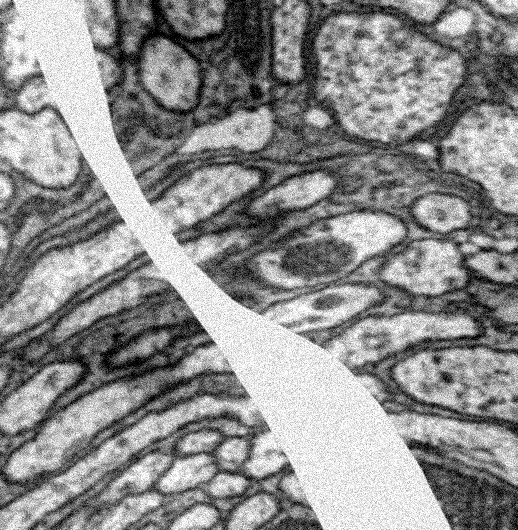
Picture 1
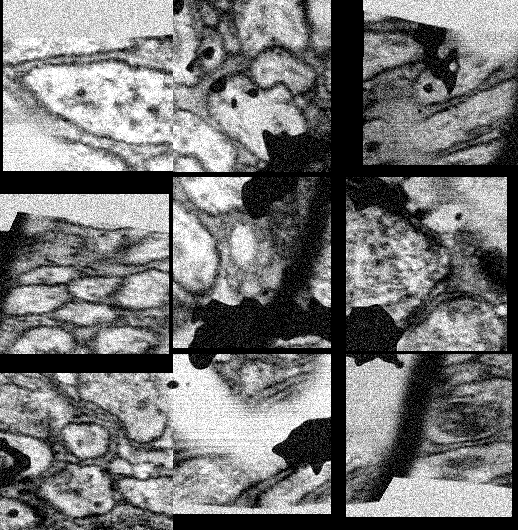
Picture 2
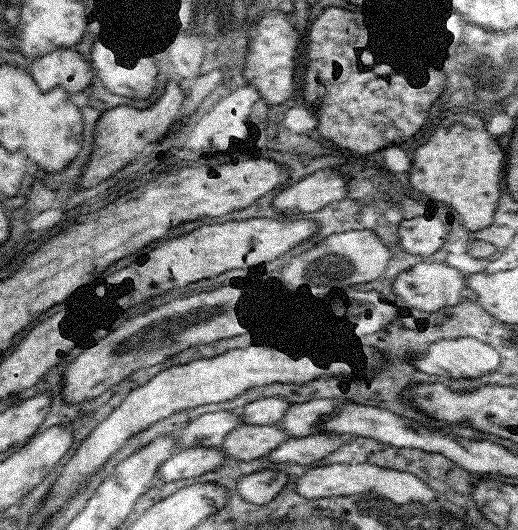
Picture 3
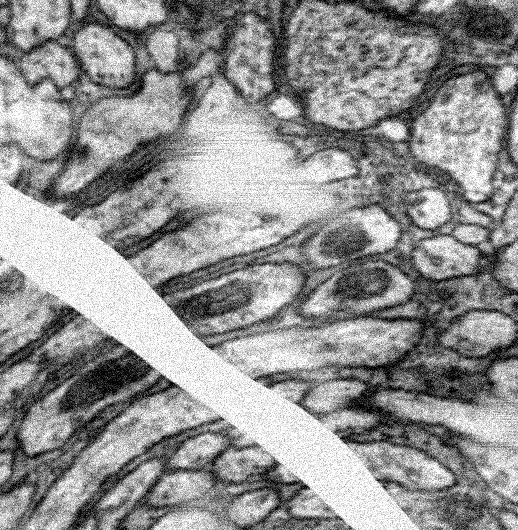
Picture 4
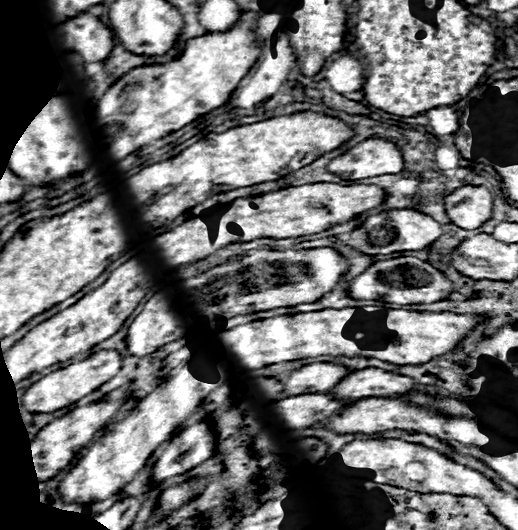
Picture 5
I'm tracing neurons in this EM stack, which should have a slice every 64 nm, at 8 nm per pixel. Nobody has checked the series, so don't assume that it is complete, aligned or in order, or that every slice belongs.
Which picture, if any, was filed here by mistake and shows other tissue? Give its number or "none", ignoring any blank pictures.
none

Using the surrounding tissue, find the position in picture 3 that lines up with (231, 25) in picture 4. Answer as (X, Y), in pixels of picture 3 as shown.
(256, 25)

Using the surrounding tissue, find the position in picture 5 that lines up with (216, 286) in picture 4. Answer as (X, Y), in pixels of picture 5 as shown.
(243, 268)

